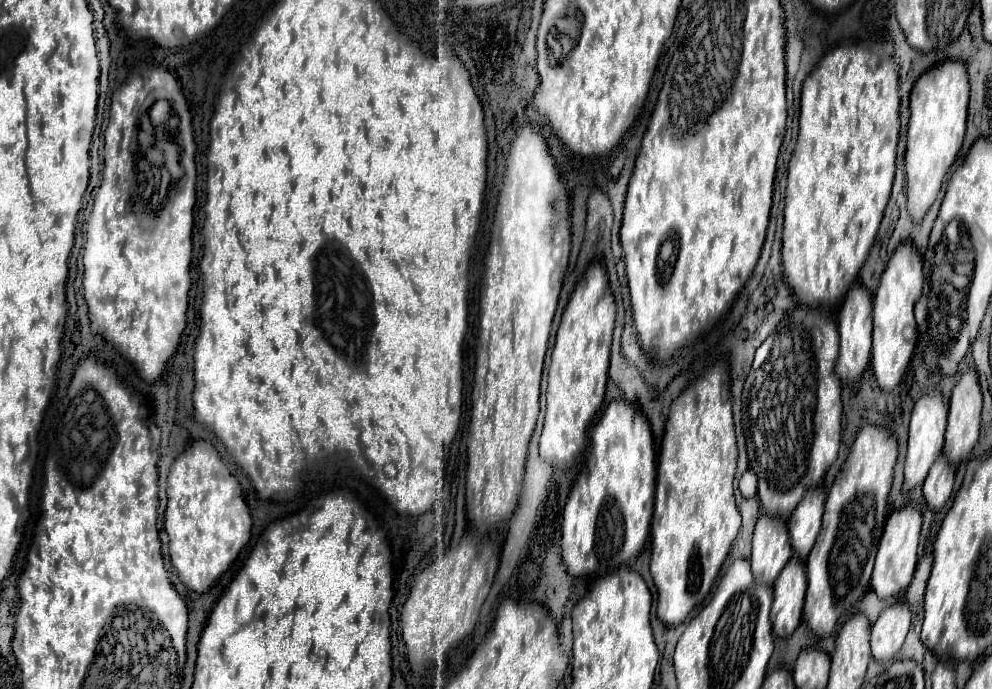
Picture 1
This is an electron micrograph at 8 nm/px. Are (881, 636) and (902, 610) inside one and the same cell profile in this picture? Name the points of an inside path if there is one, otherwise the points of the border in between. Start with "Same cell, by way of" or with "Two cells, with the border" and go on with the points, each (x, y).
Same cell, by way of (892, 622)

